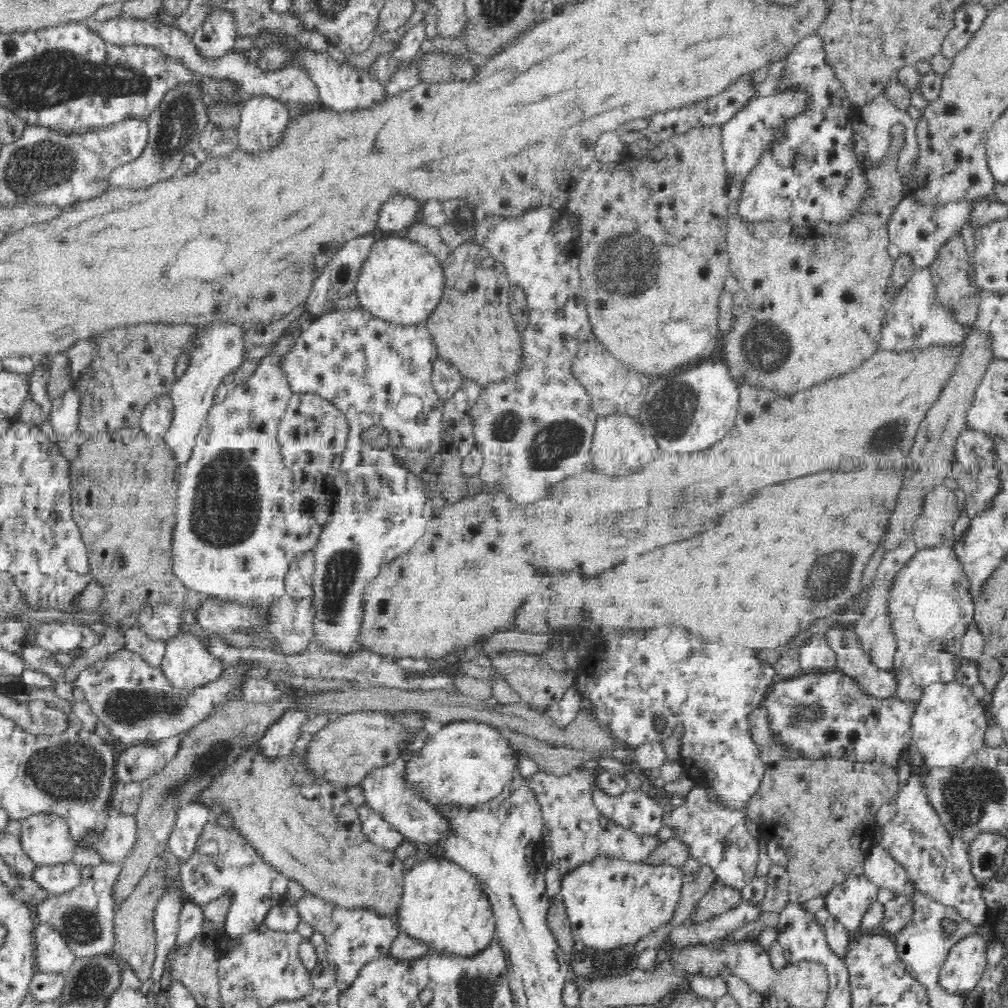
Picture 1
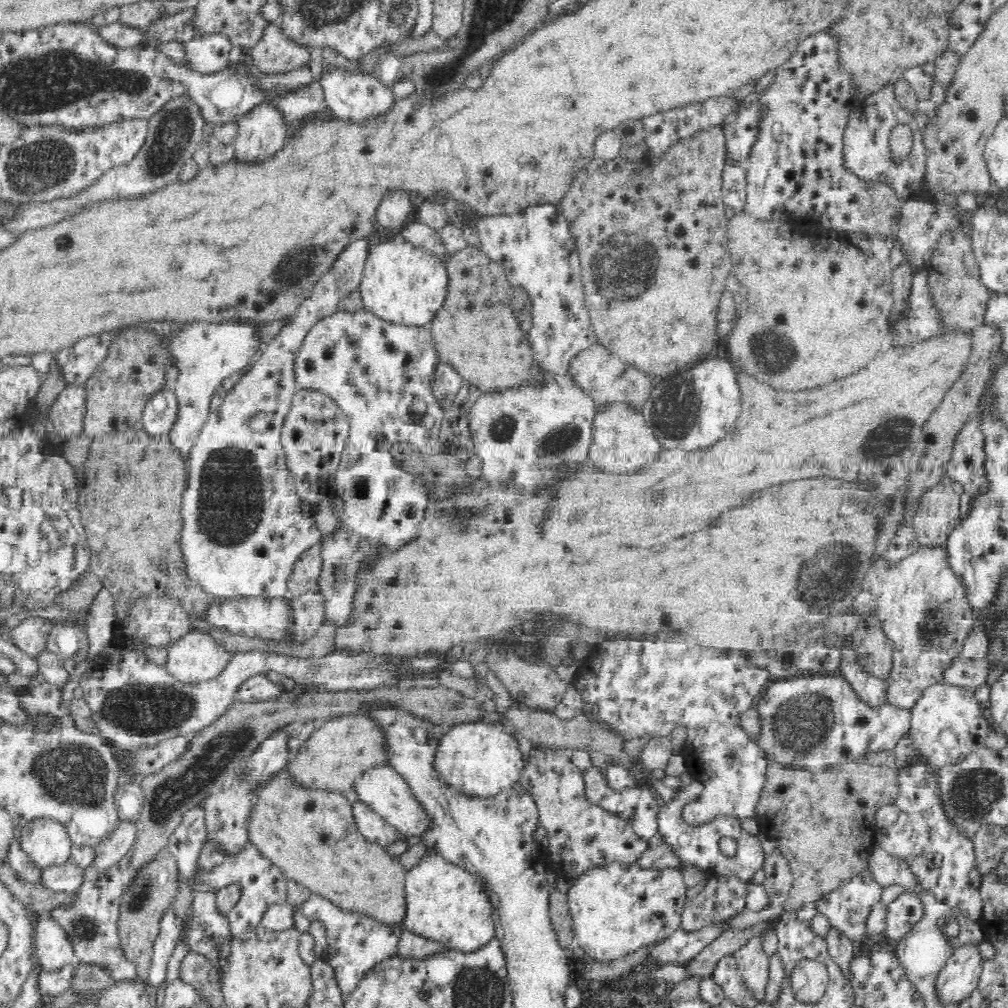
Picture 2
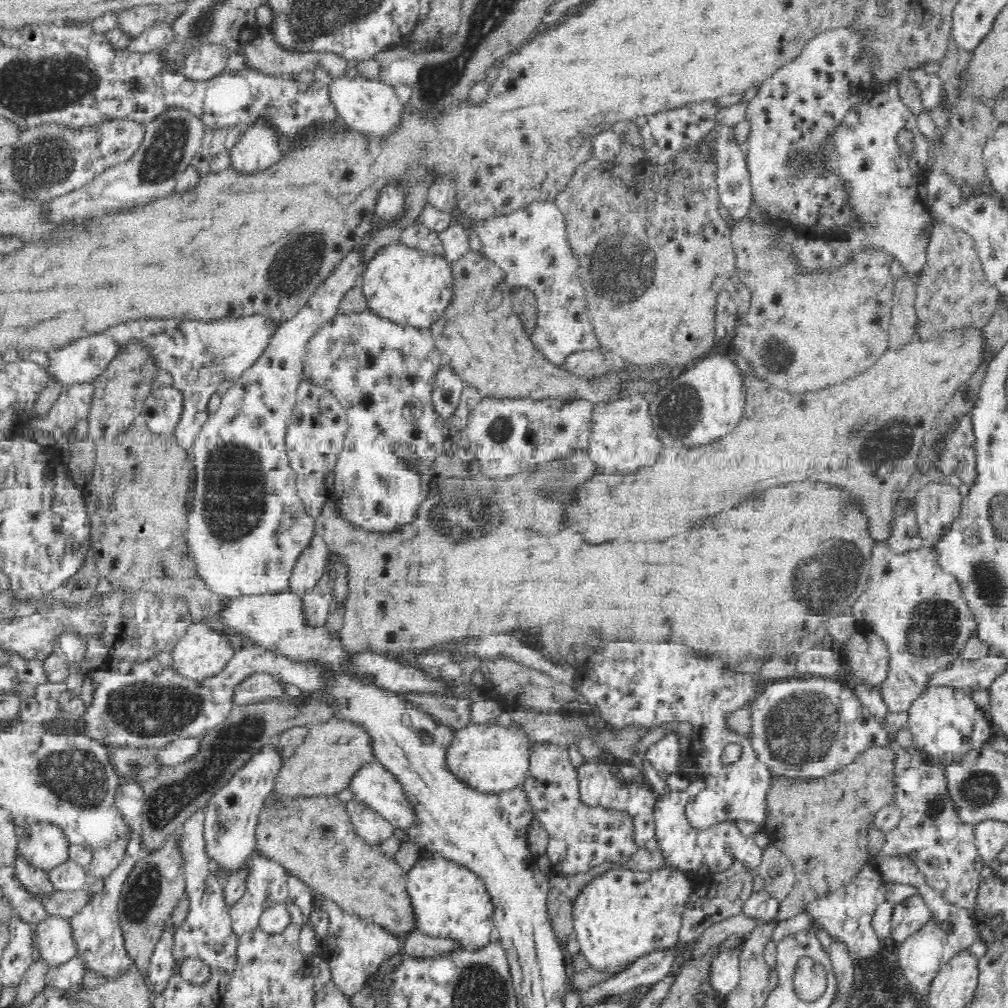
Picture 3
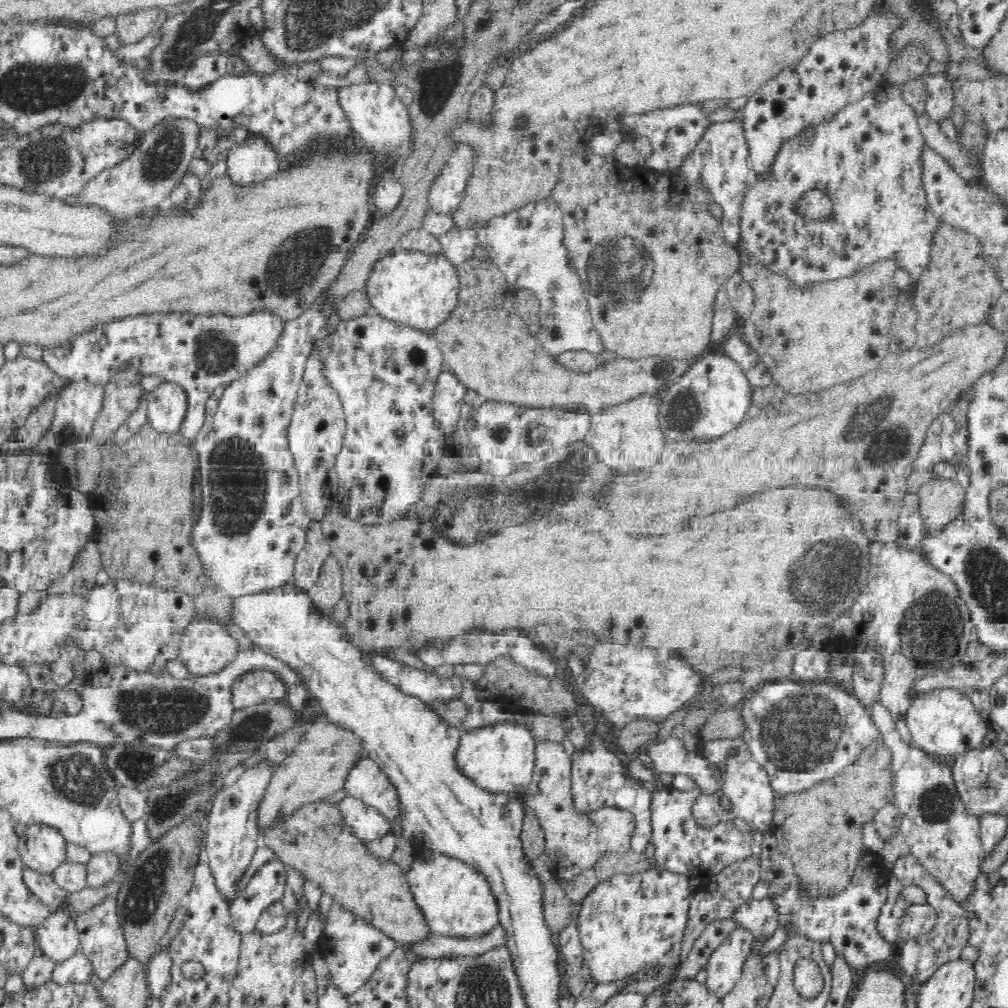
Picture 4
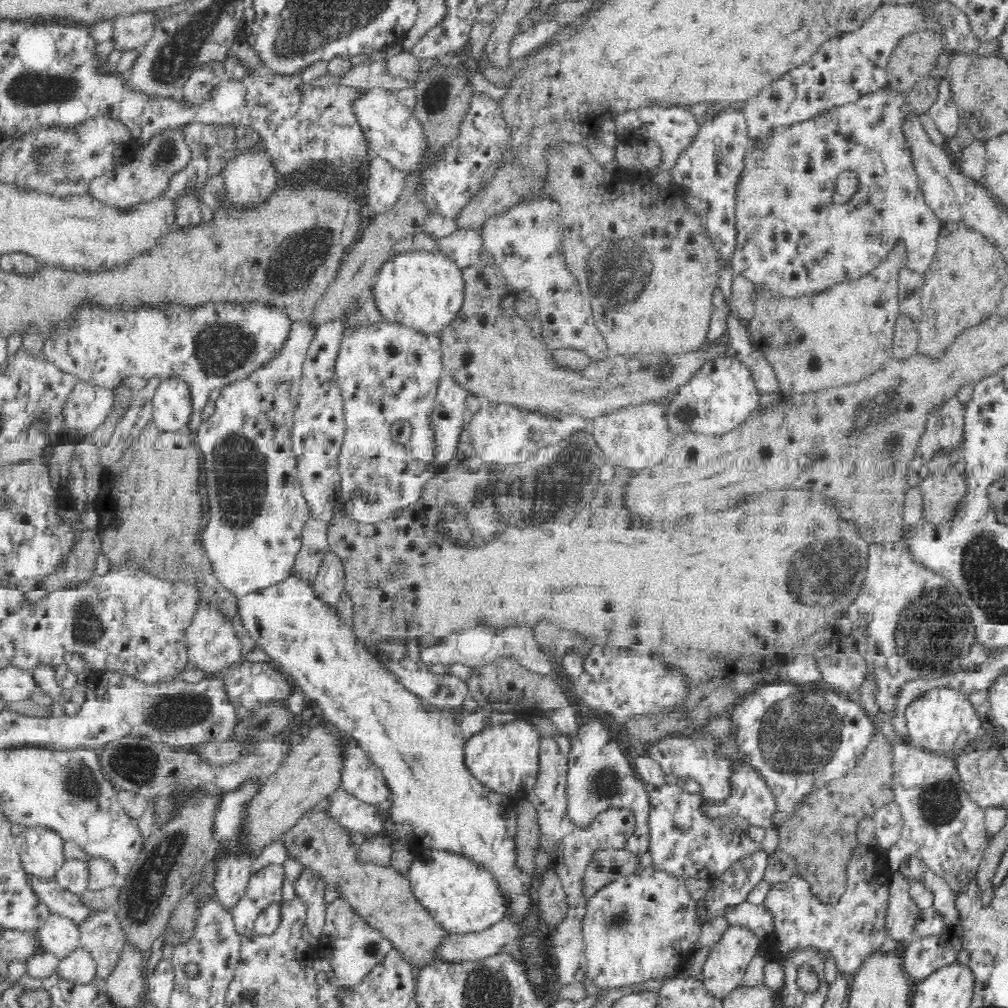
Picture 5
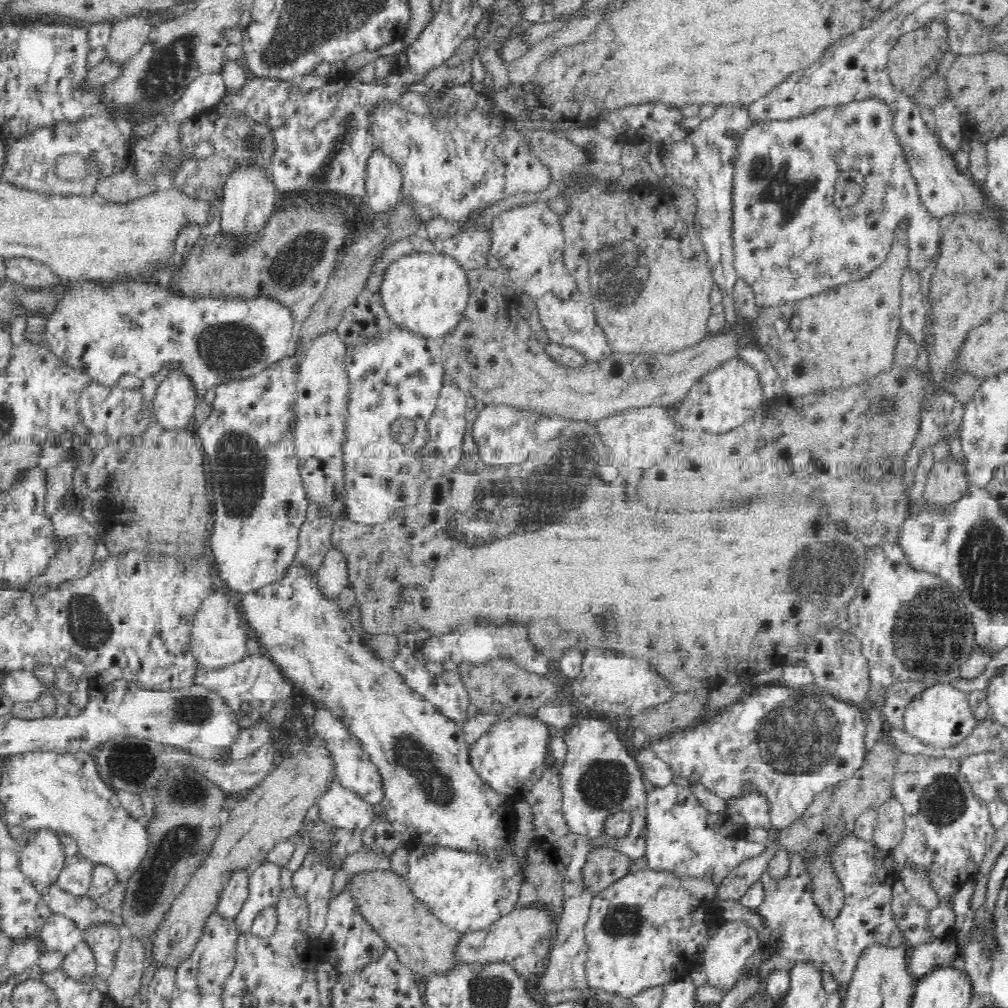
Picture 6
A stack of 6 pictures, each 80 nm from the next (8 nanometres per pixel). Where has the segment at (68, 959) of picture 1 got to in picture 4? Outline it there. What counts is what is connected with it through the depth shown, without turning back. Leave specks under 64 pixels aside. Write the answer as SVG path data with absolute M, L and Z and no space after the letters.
M62 911L50 913L40 926L33 929L39 953L57 962L70 958L79 950L80 935L75 919Z

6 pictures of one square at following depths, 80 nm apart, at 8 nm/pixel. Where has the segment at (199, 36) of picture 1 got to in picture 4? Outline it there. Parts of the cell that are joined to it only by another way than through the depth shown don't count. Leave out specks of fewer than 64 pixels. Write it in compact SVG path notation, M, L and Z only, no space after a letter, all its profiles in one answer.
M214 52L194 62L192 68L184 76L183 87L190 92L200 92L206 86L226 76L227 54Z

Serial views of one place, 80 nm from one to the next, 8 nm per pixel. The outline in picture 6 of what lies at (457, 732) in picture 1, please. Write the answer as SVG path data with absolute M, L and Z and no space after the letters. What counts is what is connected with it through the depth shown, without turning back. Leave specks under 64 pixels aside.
M516 715L508 720L500 719L472 744L471 764L484 781L505 797L518 791L529 791L546 770L546 760L551 752L549 745L554 735L553 728L537 717Z

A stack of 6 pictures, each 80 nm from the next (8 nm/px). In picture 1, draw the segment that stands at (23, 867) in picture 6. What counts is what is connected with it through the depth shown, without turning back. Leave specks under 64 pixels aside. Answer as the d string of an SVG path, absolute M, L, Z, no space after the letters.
M32 815L21 823L21 845L37 865L57 865L71 860L76 846L66 822L56 815Z

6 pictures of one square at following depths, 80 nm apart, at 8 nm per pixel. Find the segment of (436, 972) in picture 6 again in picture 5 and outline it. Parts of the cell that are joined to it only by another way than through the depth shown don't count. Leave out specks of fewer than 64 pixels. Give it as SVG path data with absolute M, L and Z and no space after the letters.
M310 808L298 820L296 827L290 828L277 842L286 848L290 858L296 858L303 867L314 869L324 876L326 883L338 883L339 896L348 899L352 910L379 931L382 938L390 941L393 948L415 971L444 961L438 955L438 950L448 940L451 932L418 902L407 877L392 866L357 862L356 848L348 841L347 830L330 819L325 811Z

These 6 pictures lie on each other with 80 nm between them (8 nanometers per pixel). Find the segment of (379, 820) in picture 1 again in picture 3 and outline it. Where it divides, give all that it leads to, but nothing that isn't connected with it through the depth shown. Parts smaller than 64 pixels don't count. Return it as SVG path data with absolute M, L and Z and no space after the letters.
M348 802L344 805L351 827L356 826L355 834L374 845L393 837L394 827L382 815L362 802Z

